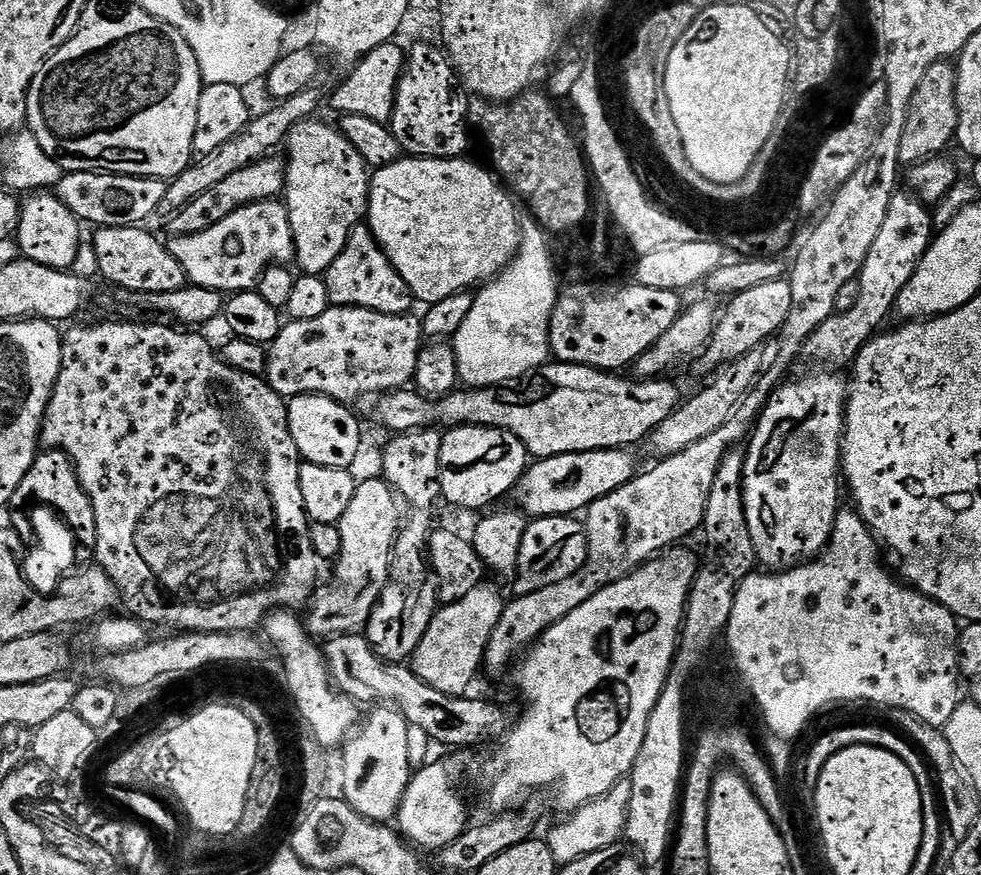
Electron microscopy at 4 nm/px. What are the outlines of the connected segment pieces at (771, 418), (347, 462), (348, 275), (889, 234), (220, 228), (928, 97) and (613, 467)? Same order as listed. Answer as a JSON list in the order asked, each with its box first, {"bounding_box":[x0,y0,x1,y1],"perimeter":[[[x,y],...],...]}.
[{"bounding_box":[744,370,846,570],"perimeter":[[[816,370],[813,376],[781,383],[769,396],[747,441],[748,448],[744,452],[746,526],[750,530],[750,542],[754,542],[756,559],[765,569],[783,570],[796,567],[798,562],[807,562],[819,556],[832,537],[836,514],[842,508],[840,488],[842,492],[846,407],[846,380],[836,372],[839,371]]]},{"bounding_box":[287,396,360,469],"perimeter":[[[293,396],[287,401],[290,434],[307,463],[351,469],[360,452],[360,424],[351,411],[328,396]]]},{"bounding_box":[323,223,414,316],"perimeter":[[[367,223],[357,224],[342,254],[334,258],[334,266],[330,266],[323,278],[326,282],[326,294],[330,294],[331,307],[365,308],[391,316],[406,316],[413,311],[414,297],[411,290],[406,286],[402,274],[394,270],[390,258],[386,258]]]},{"bounding_box":[803,191,934,366],"perimeter":[[[897,191],[895,198],[890,202],[890,211],[886,213],[886,222],[882,222],[882,230],[878,230],[878,238],[874,238],[874,246],[870,246],[870,254],[866,254],[866,262],[860,271],[858,302],[850,310],[837,312],[835,316],[826,318],[826,322],[822,322],[822,326],[818,326],[814,334],[810,334],[810,338],[804,343],[803,359],[813,360],[816,366],[851,365],[868,341],[885,327],[884,319],[890,314],[893,315],[898,294],[902,294],[906,282],[910,282],[918,262],[932,244],[934,227],[932,228],[932,216],[927,211],[931,212],[911,191]]]},{"bounding_box":[170,199,296,294],"perimeter":[[[279,199],[263,200],[257,204],[237,208],[234,214],[222,218],[222,222],[218,222],[218,226],[210,226],[210,230],[202,230],[193,236],[175,237],[171,241],[170,247],[174,258],[178,258],[178,262],[182,262],[182,270],[195,287],[212,288],[221,294],[253,291],[259,285],[260,276],[266,269],[273,265],[287,265],[296,255],[288,209]]]},{"bounding_box":[901,60,957,165],"perimeter":[[[939,60],[926,70],[918,90],[914,90],[914,102],[910,102],[910,115],[906,118],[906,131],[902,133],[901,165],[921,164],[924,160],[947,153],[948,143],[951,145],[956,139],[957,126],[956,64]]]},{"bounding_box":[514,448,638,518],"perimeter":[[[607,448],[593,452],[571,452],[529,463],[514,489],[515,503],[529,518],[571,516],[583,513],[598,498],[626,486],[638,475],[632,448]]]}]

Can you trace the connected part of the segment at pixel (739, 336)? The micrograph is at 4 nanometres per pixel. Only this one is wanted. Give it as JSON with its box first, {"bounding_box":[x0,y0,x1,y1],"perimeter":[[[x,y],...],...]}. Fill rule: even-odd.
{"bounding_box":[702,278,790,366],"perimeter":[[[781,278],[762,282],[762,286],[750,286],[750,290],[742,290],[737,296],[727,301],[728,309],[719,313],[716,329],[708,347],[702,353],[702,360],[715,366],[731,364],[740,360],[755,348],[767,345],[768,340],[777,335],[784,324],[786,314],[790,314],[790,286],[788,280]]]}

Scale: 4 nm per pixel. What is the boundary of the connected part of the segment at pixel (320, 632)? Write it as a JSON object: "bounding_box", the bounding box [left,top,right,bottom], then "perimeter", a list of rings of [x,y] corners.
{"bounding_box":[303,479,402,638],"perimeter":[[[361,479],[357,483],[354,499],[338,525],[340,555],[334,561],[336,569],[332,572],[332,581],[321,583],[312,593],[306,608],[308,616],[303,617],[304,629],[309,636],[333,638],[344,633],[355,633],[367,625],[392,570],[392,551],[402,527],[399,506],[398,497],[387,480]]]}

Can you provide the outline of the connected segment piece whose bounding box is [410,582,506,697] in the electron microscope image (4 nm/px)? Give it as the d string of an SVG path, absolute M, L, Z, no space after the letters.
M488 583L474 586L474 590L470 590L466 598L458 598L458 602L437 607L411 658L410 667L418 678L444 695L463 697L475 682L476 675L481 675L490 634L494 634L494 626L498 626L506 603L499 590Z

